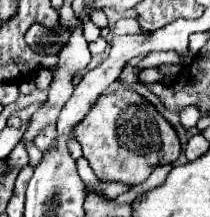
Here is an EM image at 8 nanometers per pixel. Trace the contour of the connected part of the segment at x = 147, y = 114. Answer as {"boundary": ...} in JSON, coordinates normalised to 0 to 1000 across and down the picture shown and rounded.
{"boundary":[[[562,410],[543,429],[486,438],[486,456],[467,456],[438,484],[438,512],[419,512],[419,530],[362,576],[362,650],[390,668],[400,724],[419,733],[429,770],[448,779],[476,834],[581,834],[610,853],[676,843],[686,825],[705,825],[733,770],[829,751],[867,705],[838,594],[743,512],[743,493],[714,465],[695,465],[629,410]]]}

